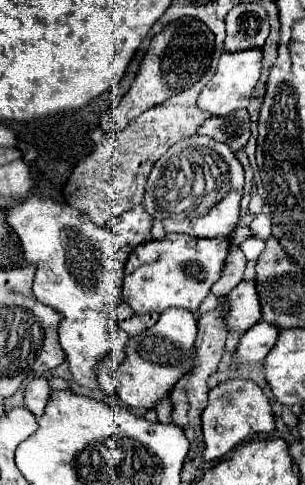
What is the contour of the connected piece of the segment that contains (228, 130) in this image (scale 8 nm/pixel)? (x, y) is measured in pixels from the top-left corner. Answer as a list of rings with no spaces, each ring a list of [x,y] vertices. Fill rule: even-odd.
[[[237,110],[227,116],[211,116],[207,122],[201,124],[197,134],[205,134],[219,142],[225,142],[227,146],[231,146],[233,152],[237,152],[245,146],[251,136],[249,114],[247,110]]]

